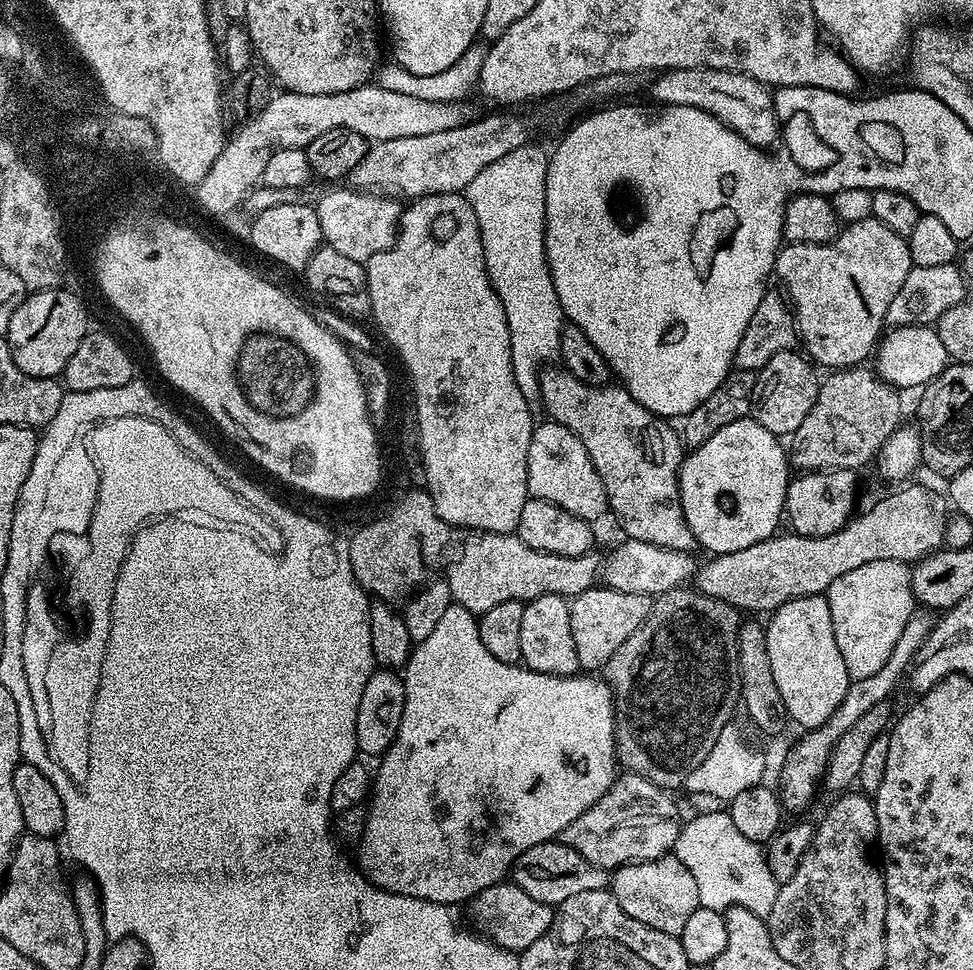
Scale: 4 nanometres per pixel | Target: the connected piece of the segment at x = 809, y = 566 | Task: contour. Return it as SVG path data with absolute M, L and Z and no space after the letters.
M909 483L900 486L897 492L884 496L869 512L853 515L842 530L834 534L826 534L822 538L810 538L795 534L777 534L768 540L754 542L754 546L746 546L746 550L734 550L721 556L713 555L708 561L697 567L694 577L695 591L706 594L710 598L718 598L738 610L748 614L771 614L786 602L799 596L819 596L827 593L828 587L842 574L850 574L850 570L858 570L858 566L866 566L866 562L879 560L902 560L915 562L937 551L944 543L945 501L935 496L928 488L920 484Z

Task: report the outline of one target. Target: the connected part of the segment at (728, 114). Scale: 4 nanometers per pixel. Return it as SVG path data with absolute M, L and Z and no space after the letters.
M669 68L667 70L661 71L660 76L652 84L652 96L651 99L655 101L656 104L669 104L670 106L694 106L698 110L702 110L706 114L710 114L714 118L718 118L724 125L730 130L734 130L742 138L746 138L748 144L752 144L756 148L762 148L765 150L771 149L770 146L776 140L776 104L777 101L774 99L772 101L772 96L765 85L759 84L753 76L747 76L741 72L731 72L730 70L718 70L717 68Z

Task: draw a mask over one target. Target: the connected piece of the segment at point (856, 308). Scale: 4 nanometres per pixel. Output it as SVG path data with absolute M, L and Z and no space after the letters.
M869 218L841 227L840 233L828 244L785 243L776 254L774 276L784 283L782 292L796 317L803 351L821 369L839 370L863 365L867 361L864 359L873 355L882 336L880 327L885 327L888 319L890 301L898 294L902 282L906 282L906 274L910 274L912 268L907 239L890 230L890 226Z

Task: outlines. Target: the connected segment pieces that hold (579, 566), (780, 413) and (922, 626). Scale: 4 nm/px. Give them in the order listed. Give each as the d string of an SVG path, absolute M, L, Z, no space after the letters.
M473 531L469 536L472 537L465 542L460 557L448 568L448 592L455 603L474 614L511 600L527 602L539 596L571 598L594 587L602 572L602 556L596 550L566 558L534 550L515 534Z
M789 350L774 354L774 358L770 358L770 362L766 362L766 366L762 366L756 373L756 381L752 387L751 419L766 426L766 430L776 436L791 437L792 432L802 426L802 418L810 414L814 398L818 398L820 380L815 371L817 369L813 361L799 351Z
M924 610L913 611L912 617L902 630L902 638L898 638L898 642L894 646L894 654L890 654L890 658L886 658L886 666L882 666L882 670L878 670L878 674L870 674L870 678L852 680L849 683L846 698L842 698L838 710L834 710L834 714L830 714L830 718L826 722L822 722L822 726L807 729L803 733L804 737L785 754L784 765L780 768L778 797L781 805L787 811L789 808L792 812L800 812L815 798L816 784L818 788L818 781L821 779L824 767L828 765L828 759L838 738L842 738L842 734L846 734L846 730L850 730L850 726L854 726L854 722L858 722L858 718L862 718L862 714L866 714L866 710L870 710L870 706L885 703L889 699L888 691L895 686L896 679L903 672L905 675L911 669L912 662L916 659L916 653L919 652L934 627L933 617L930 618L927 615L931 616Z

